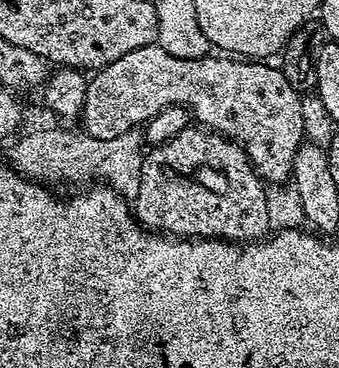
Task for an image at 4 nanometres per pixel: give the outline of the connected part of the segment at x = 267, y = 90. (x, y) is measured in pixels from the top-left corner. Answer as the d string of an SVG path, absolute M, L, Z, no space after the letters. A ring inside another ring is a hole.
M157 44L139 46L126 52L109 66L103 66L88 78L84 107L79 121L84 122L83 133L110 140L119 134L127 134L136 125L144 124L160 109L167 106L185 106L194 115L201 127L215 130L238 142L248 153L252 167L257 176L265 183L283 182L292 173L292 161L301 143L305 141L302 109L300 105L301 91L291 86L280 68L268 66L264 60L241 60L236 56L205 56L196 59L179 59L166 52Z

